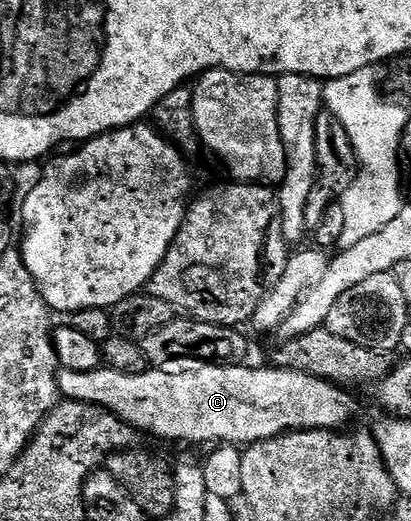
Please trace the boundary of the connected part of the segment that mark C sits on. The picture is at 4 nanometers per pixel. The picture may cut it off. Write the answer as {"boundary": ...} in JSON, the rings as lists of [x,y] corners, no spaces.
{"boundary":[[[177,358],[166,366],[150,368],[142,374],[124,374],[108,368],[98,368],[91,372],[61,370],[57,375],[57,388],[62,399],[102,406],[132,426],[134,431],[146,430],[169,442],[252,444],[295,430],[337,430],[344,427],[341,425],[353,414],[353,398],[345,391],[348,389],[340,385],[294,370],[278,370],[268,365],[256,370],[249,365],[227,366],[203,362],[200,358]]]}

